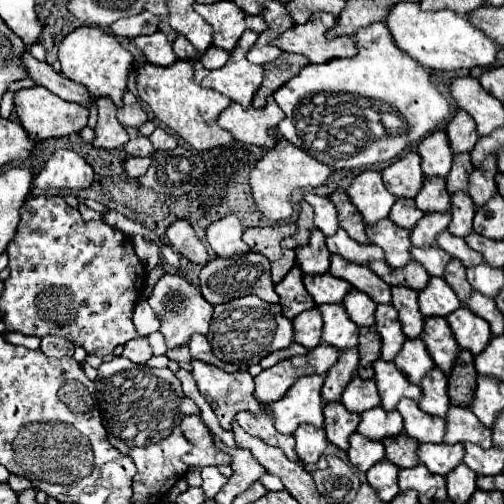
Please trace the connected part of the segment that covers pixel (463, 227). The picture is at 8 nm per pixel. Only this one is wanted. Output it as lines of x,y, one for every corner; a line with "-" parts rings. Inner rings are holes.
467,193
451,195
451,215
453,221
449,225
449,233
455,237
467,237
473,233
473,217
475,217
475,203

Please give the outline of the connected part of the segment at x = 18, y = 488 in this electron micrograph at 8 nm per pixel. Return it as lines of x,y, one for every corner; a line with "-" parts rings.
11,475
11,477
9,477
9,485
11,485
11,489
13,489
15,493
23,493
23,491
27,491
27,489
33,489
31,481
25,479
25,477
19,477
19,475

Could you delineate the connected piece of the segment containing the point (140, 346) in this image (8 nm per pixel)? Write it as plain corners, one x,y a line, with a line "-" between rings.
137,337
137,339
131,339
125,343
125,349
123,349
123,357
131,359
133,363
147,363
151,359
151,345
145,337

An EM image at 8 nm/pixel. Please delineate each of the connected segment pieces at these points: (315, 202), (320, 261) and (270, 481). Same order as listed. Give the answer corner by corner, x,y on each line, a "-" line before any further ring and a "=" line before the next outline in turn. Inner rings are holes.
305,193
305,201
313,205
315,209
315,225
329,237
335,235
339,229
339,219
337,219
337,209
327,197
319,197
315,193
=
315,229
307,247
297,249
297,265
305,275
325,275
331,265
331,253
325,245
325,235
=
266,472
263,477
261,477
260,482
269,490
273,492
284,490
284,486
281,480
274,475
271,475
269,472

